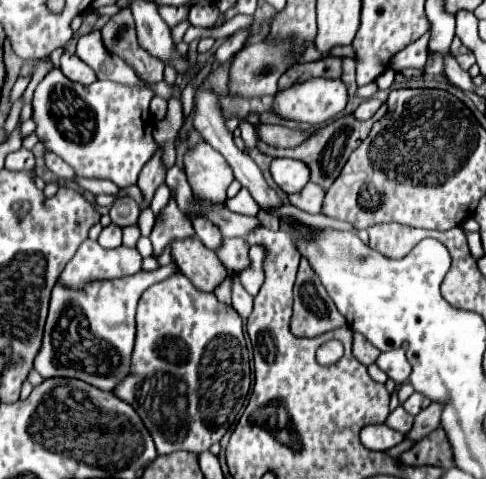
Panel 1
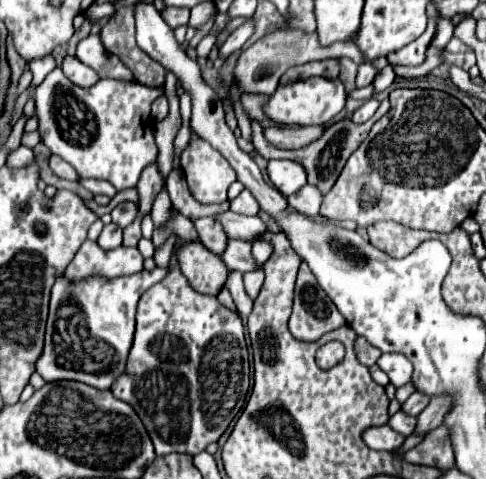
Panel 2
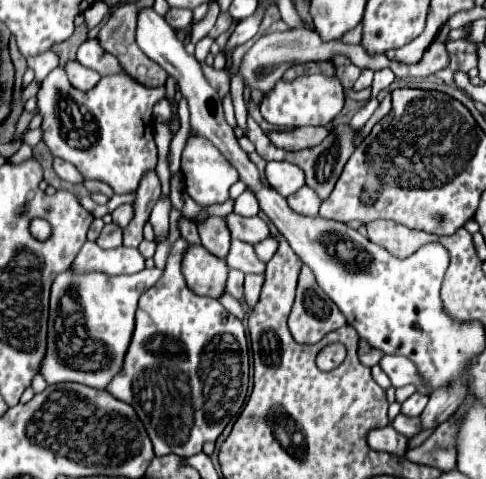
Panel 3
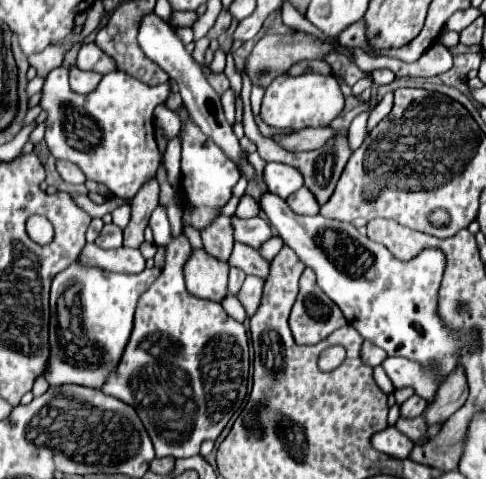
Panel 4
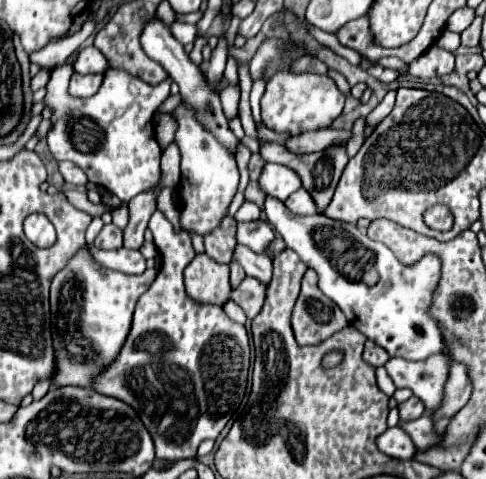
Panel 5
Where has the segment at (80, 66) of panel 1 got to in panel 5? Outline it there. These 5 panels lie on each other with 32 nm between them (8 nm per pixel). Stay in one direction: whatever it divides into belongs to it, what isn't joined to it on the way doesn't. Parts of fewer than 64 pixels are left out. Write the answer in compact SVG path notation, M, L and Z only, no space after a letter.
M74 72L70 78L70 90L74 96L88 98L100 88L102 78L104 78L104 74L78 74L78 72Z

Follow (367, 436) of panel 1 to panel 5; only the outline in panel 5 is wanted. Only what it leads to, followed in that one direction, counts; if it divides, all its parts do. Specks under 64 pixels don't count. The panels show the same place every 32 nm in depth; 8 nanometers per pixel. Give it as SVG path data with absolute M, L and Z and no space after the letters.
M398 426L396 428L388 428L384 434L380 434L376 438L376 446L384 454L388 454L392 458L398 458L398 460L408 460L416 452L416 446L412 444L412 440Z

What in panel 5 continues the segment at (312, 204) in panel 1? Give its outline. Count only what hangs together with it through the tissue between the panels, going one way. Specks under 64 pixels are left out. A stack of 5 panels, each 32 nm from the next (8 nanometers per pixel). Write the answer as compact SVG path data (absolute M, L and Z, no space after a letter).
M300 188L298 192L294 192L286 202L284 202L294 214L300 214L300 216L304 216L304 214L316 214L316 202L312 200L312 196L304 190L304 188Z

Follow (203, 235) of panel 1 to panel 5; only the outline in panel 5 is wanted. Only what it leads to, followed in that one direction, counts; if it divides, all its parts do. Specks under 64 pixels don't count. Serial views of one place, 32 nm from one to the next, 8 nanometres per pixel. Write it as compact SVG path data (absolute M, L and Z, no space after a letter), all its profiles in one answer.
M224 216L212 232L204 234L206 254L216 262L228 264L232 258L232 248L236 246L234 236L236 236L236 220L230 216Z

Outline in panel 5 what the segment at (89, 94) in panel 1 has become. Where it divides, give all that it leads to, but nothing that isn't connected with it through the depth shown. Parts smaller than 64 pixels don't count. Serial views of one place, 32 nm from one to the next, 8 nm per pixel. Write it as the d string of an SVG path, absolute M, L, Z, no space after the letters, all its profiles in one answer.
M58 66L50 72L50 80L46 84L44 104L46 104L46 108L52 110L52 116L50 116L52 128L48 130L46 140L48 140L48 148L50 148L52 156L56 160L70 160L76 166L84 168L84 174L88 176L90 182L104 186L108 192L118 196L122 202L128 202L136 194L158 184L162 150L154 136L152 118L154 118L156 108L168 98L172 80L168 78L168 80L164 80L164 84L158 84L158 86L150 86L150 84L144 84L138 80L138 88L136 88L136 78L132 74L128 74L124 70L110 70L108 72L108 102L100 102L100 114L98 114L98 108L94 110L90 106L92 102L86 102L84 98L74 98L68 92L68 80L70 80L70 68Z

